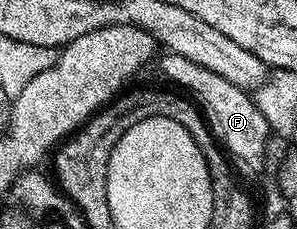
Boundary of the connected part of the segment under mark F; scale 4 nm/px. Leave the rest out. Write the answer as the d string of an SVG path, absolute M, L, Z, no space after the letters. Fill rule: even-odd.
M170 52L164 55L164 76L169 81L176 82L180 91L193 96L194 101L201 104L202 109L206 111L205 119L212 136L237 163L238 173L261 173L263 165L267 162L267 141L272 141L273 135L271 125L267 123L265 116L261 116L261 108L257 108L254 97L248 91L225 80L225 76L219 76L217 72L211 72L209 68L195 64L185 56L177 56Z

